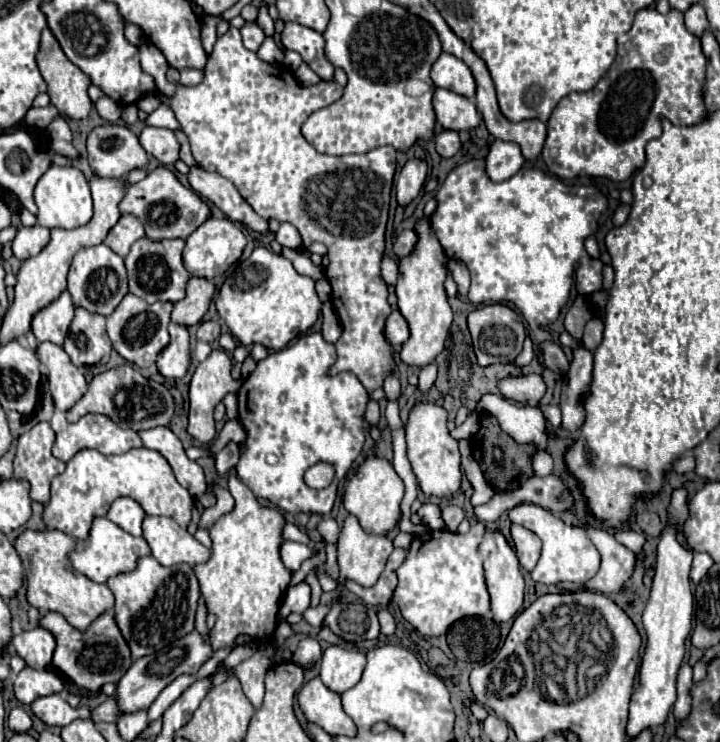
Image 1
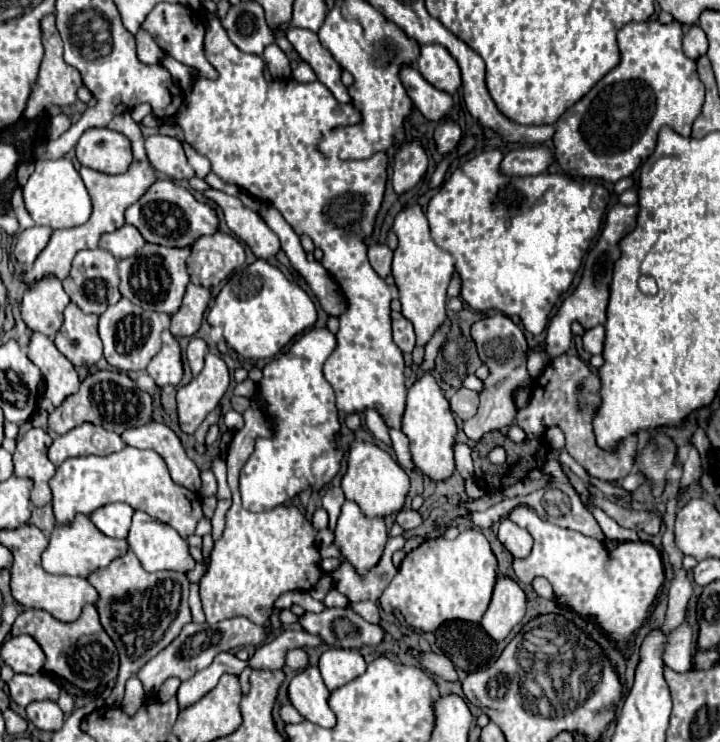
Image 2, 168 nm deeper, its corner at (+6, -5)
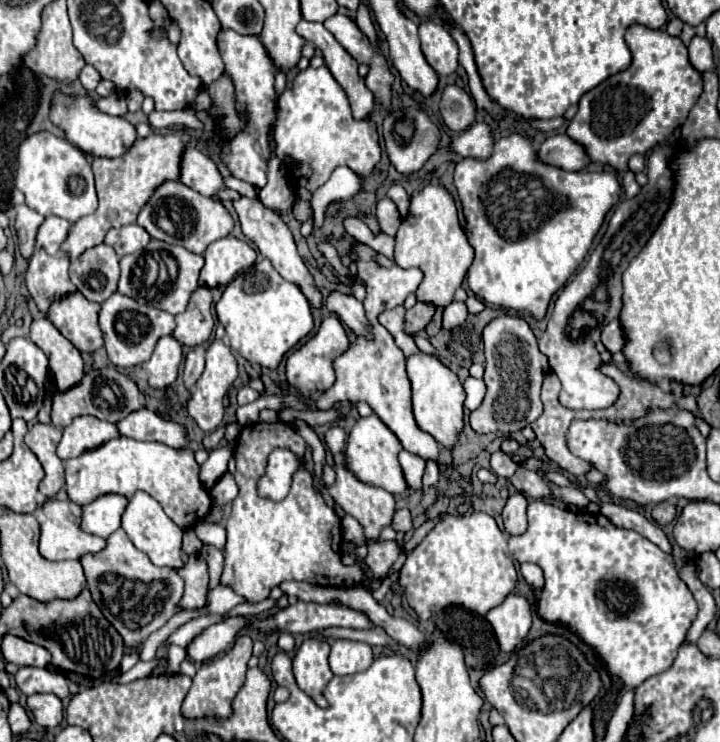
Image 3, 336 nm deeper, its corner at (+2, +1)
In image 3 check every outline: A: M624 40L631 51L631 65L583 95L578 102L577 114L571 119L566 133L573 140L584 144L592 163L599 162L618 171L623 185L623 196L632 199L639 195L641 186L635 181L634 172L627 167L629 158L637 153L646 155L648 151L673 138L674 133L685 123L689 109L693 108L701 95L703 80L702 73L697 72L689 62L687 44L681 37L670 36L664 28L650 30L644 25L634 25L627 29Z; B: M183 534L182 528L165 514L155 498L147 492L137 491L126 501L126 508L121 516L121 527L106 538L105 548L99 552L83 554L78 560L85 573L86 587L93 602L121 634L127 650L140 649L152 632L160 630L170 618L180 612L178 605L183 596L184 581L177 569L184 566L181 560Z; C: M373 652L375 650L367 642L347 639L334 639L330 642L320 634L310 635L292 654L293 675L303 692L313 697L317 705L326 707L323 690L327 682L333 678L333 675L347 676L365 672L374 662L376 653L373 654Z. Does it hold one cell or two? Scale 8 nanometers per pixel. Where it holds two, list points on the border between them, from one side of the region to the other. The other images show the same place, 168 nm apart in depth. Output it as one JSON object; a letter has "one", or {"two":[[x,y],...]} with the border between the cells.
{"A":"one","B":{"two":[[121,527],[128,539],[154,563],[176,569]]},"C":{"two":[[331,642],[327,661],[333,674]]}}

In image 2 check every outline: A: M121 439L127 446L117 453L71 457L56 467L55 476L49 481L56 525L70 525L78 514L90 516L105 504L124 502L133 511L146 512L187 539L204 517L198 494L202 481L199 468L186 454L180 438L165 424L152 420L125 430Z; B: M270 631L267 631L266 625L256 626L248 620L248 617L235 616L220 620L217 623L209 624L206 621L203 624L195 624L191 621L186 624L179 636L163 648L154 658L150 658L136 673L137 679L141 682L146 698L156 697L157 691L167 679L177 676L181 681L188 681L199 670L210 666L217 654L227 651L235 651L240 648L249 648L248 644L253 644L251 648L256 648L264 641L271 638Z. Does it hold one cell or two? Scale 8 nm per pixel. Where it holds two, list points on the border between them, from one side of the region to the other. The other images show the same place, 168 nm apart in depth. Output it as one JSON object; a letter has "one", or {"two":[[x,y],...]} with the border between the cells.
{"A":{"two":[[127,446],[152,449],[164,461],[168,474],[178,485],[182,485],[197,493]]},"B":"one"}

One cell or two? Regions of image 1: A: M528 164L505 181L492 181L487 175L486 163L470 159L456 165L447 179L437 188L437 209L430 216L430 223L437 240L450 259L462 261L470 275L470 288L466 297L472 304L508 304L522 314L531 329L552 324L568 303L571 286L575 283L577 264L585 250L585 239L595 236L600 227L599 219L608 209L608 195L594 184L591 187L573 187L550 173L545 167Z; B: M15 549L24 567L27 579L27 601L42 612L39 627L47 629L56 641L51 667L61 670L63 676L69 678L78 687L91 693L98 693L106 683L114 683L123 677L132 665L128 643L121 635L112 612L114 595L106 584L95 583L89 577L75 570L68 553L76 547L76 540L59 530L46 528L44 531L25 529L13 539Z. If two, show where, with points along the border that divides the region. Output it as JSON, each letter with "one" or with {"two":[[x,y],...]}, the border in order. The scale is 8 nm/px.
{"A":"one","B":{"two":[[111,612],[102,612],[82,630],[73,626],[58,612],[49,610],[43,613]]}}

